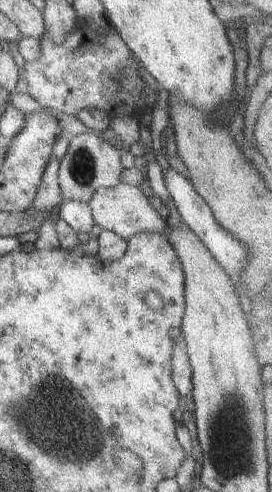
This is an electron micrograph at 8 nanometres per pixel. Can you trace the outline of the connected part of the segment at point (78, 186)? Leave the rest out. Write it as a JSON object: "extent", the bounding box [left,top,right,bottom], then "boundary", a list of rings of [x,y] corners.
{"extent":[59,132,123,202],"boundary":[[[96,132],[75,134],[69,138],[67,152],[60,159],[59,183],[63,201],[88,202],[99,188],[112,188],[121,182],[123,165],[120,149],[114,148]]]}

